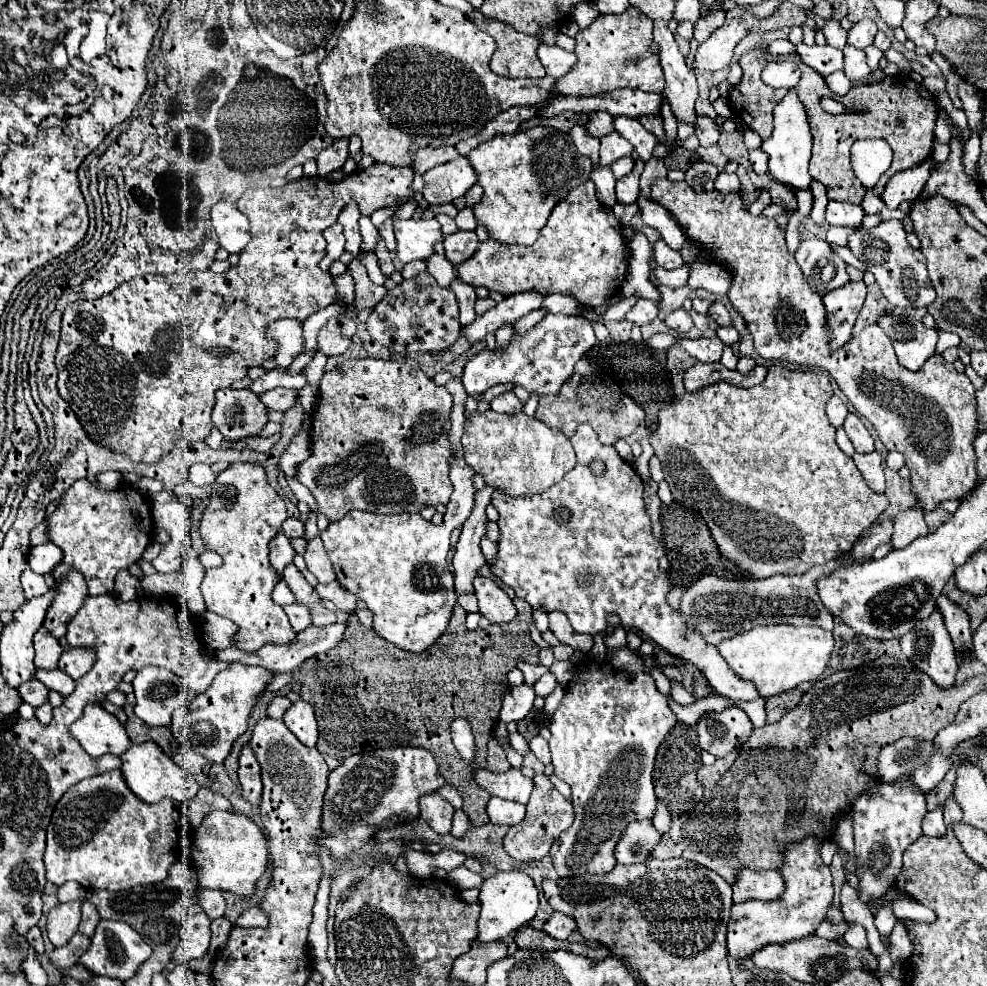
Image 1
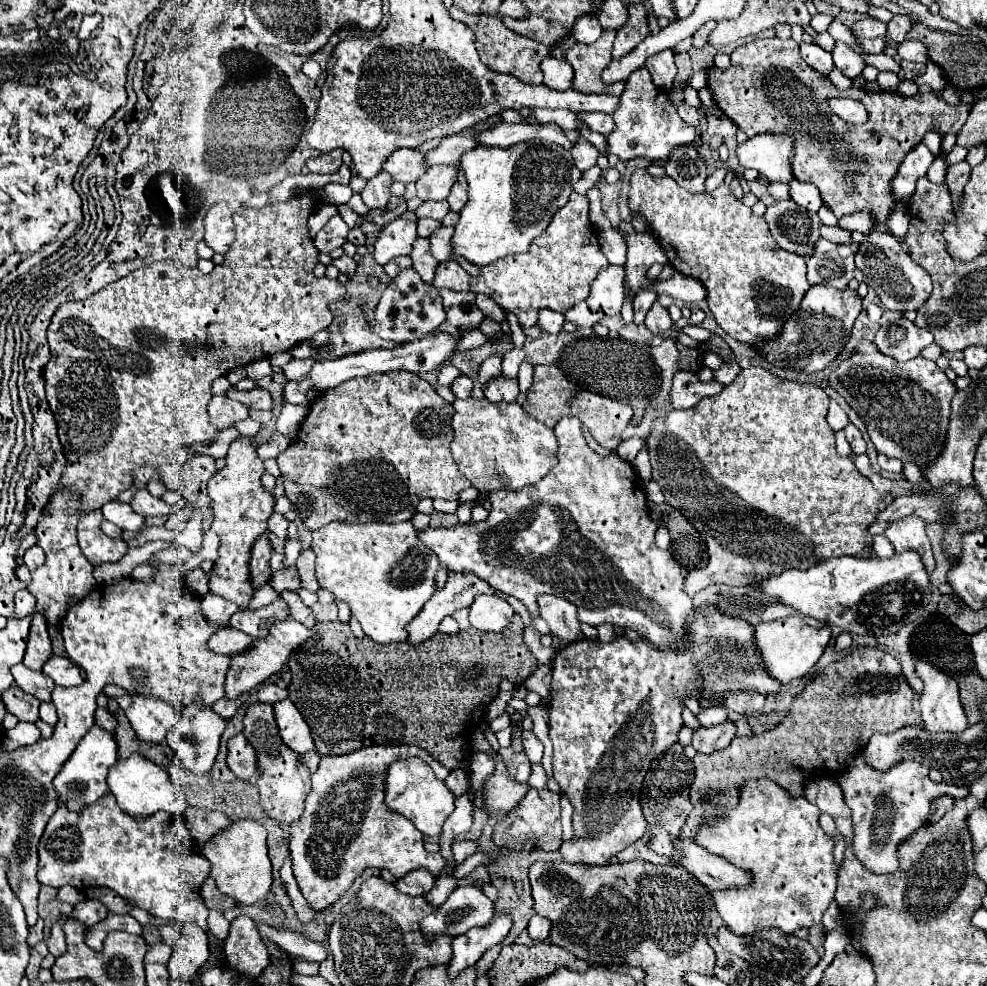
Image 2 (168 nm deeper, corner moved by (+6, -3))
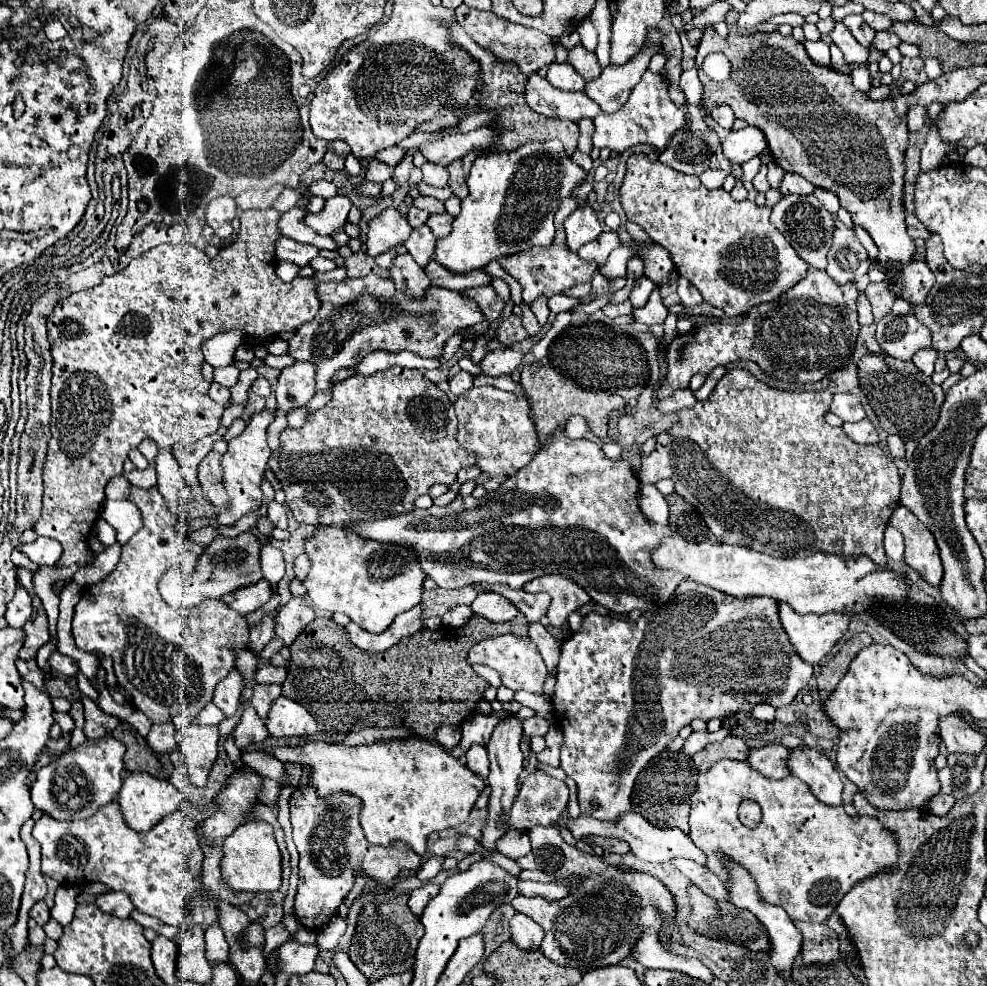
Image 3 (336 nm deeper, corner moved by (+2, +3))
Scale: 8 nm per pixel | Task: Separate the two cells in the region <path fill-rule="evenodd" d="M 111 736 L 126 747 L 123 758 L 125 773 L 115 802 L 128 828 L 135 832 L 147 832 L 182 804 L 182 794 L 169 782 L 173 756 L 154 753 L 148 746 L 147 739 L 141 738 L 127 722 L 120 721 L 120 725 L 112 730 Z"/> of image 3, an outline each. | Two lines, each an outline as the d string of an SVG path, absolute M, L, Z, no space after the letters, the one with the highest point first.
M120 721L120 725L112 730L111 736L126 747L123 758L125 771L145 773L160 780L170 781L173 756L154 753L148 746L147 739L141 738L127 722Z
M123 773L122 784L118 793L117 802L122 819L128 828L135 832L147 832L154 828L160 820L176 811L182 804L183 796L169 780L160 780L145 773Z

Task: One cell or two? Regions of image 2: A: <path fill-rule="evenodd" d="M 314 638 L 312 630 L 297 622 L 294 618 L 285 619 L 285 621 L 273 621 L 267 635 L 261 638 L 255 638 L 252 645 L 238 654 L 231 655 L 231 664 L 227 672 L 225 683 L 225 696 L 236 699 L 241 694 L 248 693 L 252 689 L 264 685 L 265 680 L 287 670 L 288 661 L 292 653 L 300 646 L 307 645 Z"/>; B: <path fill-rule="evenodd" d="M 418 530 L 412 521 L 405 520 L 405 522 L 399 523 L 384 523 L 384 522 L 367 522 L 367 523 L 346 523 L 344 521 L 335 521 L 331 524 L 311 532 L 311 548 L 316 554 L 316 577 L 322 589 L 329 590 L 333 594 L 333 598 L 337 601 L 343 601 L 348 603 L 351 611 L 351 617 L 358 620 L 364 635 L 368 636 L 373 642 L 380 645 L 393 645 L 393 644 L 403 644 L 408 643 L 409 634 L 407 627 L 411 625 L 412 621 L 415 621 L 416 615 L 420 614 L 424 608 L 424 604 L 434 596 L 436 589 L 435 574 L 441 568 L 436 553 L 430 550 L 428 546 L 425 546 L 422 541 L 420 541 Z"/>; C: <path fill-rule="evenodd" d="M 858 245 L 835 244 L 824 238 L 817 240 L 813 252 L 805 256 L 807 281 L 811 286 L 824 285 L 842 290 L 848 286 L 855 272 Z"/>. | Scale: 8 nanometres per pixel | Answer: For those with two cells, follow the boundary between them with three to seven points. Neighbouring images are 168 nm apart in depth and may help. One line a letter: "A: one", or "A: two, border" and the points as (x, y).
A: one
B: one
C: one

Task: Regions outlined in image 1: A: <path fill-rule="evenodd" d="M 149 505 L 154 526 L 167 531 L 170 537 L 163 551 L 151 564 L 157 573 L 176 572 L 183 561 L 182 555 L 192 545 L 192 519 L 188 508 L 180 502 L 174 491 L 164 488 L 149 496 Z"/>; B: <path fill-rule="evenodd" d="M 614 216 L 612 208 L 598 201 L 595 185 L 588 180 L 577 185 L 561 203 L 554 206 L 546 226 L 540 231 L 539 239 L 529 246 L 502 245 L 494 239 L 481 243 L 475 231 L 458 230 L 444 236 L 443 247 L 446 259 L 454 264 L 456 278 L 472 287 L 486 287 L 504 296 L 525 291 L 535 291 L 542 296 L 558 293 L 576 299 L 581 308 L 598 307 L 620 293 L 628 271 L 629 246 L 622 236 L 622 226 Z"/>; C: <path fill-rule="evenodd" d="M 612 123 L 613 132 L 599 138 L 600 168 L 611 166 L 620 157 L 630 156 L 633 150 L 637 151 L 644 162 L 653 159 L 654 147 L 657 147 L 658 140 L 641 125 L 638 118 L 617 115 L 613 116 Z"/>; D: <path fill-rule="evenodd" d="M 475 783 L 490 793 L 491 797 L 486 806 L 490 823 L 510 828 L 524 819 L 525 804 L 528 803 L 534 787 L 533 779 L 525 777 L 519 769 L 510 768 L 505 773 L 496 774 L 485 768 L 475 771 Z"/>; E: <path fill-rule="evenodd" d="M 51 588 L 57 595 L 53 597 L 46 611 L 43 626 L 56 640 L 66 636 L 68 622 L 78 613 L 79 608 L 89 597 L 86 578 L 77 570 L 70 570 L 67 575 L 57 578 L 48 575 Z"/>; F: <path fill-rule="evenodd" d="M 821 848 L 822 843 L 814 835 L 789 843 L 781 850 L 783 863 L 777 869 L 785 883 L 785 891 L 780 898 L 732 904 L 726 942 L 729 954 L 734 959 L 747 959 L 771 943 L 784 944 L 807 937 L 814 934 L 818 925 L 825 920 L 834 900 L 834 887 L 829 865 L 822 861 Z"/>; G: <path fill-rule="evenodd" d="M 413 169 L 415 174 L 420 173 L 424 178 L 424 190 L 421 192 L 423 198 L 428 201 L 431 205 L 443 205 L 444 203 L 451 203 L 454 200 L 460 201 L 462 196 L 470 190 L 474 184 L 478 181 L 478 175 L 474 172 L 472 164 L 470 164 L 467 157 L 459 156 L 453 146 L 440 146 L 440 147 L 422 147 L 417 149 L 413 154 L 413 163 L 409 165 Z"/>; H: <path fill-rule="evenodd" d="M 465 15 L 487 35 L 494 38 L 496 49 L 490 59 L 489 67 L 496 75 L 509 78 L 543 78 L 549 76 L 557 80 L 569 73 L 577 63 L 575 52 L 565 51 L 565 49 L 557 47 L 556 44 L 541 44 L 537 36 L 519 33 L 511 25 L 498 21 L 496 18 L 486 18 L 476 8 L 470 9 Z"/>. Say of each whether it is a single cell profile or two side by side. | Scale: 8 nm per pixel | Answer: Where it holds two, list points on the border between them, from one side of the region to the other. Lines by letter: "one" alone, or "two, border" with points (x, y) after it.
A: one
B: two, border (480, 242), (473, 254), (464, 261), (454, 265)
C: two, border (613, 132), (616, 131), (634, 149)
D: two, border (491, 796), (500, 796), (524, 804)
E: one
F: one
G: two, border (459, 156), (429, 168), (422, 175)
H: two, border (540, 43), (537, 46), (536, 53), (546, 75)

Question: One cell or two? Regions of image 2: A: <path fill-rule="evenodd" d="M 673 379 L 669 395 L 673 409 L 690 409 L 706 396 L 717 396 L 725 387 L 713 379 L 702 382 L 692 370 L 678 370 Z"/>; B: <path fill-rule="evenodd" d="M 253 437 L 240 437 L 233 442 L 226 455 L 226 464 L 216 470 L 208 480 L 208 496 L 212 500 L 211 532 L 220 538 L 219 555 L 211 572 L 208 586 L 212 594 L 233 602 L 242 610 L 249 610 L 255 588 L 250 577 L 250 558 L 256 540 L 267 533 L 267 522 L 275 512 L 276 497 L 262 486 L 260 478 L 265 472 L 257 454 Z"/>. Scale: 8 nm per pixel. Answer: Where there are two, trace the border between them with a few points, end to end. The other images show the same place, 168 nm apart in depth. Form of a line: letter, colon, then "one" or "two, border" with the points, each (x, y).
A: one
B: one

